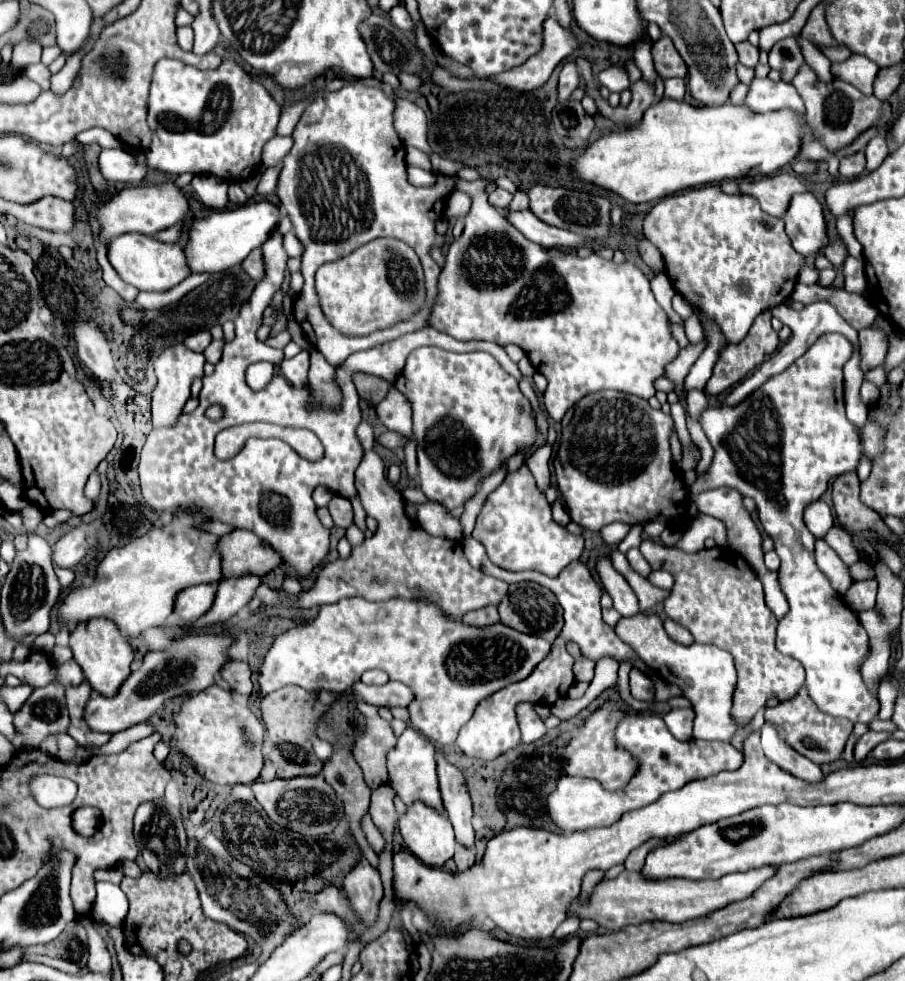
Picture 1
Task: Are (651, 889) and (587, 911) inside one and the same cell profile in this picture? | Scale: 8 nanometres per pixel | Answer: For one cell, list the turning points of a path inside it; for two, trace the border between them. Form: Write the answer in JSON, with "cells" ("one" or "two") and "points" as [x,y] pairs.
{"cells":"one","points":[[617,892]]}

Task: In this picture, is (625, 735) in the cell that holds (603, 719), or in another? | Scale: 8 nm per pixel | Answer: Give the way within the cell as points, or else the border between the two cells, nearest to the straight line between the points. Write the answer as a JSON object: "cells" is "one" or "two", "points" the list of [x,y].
{"cells":"two","points":[[634,774],[636,774],[637,770],[637,760],[627,750],[619,747],[614,738],[614,730],[618,722],[628,715],[630,711]]}

